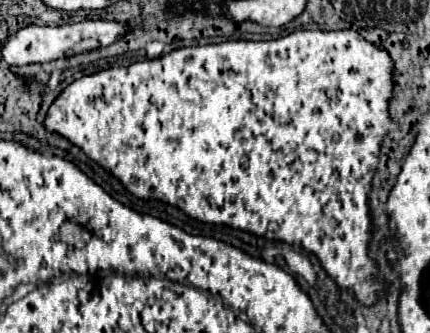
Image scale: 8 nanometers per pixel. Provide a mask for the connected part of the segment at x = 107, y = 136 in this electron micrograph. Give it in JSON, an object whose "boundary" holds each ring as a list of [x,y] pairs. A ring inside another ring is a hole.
{"boundary":[[[295,31],[287,37],[281,37],[281,39],[275,39],[275,41],[267,41],[267,43],[245,43],[245,41],[225,41],[225,43],[217,43],[217,45],[205,45],[205,47],[183,47],[183,49],[175,49],[171,51],[169,55],[163,55],[159,59],[149,59],[149,61],[139,61],[129,65],[128,67],[113,67],[107,69],[107,71],[101,71],[101,73],[95,73],[95,75],[87,75],[87,77],[81,77],[77,81],[73,81],[55,101],[53,105],[49,107],[49,113],[45,117],[45,127],[47,131],[55,131],[63,137],[67,137],[71,143],[75,143],[77,147],[81,147],[85,151],[87,157],[91,157],[95,163],[103,165],[105,169],[109,169],[117,179],[121,179],[121,183],[139,199],[159,199],[159,201],[165,201],[169,205],[175,205],[179,207],[181,211],[185,211],[189,217],[193,219],[199,219],[199,221],[205,221],[205,223],[217,223],[217,225],[231,225],[235,229],[243,229],[243,231],[251,231],[255,235],[267,235],[269,230],[275,231],[278,228],[281,229],[281,241],[285,243],[301,243],[307,251],[313,251],[321,265],[325,267],[325,271],[335,279],[335,283],[339,287],[351,287],[357,291],[357,299],[365,305],[371,305],[375,303],[377,299],[377,293],[381,293],[383,289],[383,283],[379,283],[375,279],[377,275],[377,269],[375,269],[375,263],[367,257],[367,247],[369,247],[369,239],[371,239],[371,217],[369,217],[369,207],[367,207],[367,195],[369,195],[369,189],[371,189],[371,179],[373,179],[373,173],[377,169],[377,161],[379,161],[379,147],[381,147],[381,141],[385,137],[385,133],[391,129],[391,119],[389,119],[389,113],[387,113],[387,105],[389,105],[389,97],[391,97],[391,57],[387,51],[379,49],[377,45],[371,45],[367,43],[357,31]],[[271,224],[277,224],[276,229],[271,229]]]}

